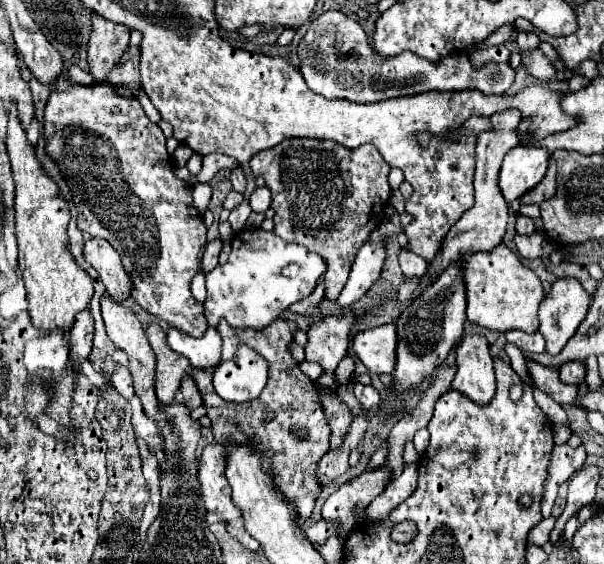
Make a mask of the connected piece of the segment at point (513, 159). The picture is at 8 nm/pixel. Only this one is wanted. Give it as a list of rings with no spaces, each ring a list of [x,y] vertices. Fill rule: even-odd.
[[[517,145],[511,149],[501,165],[499,187],[507,203],[519,199],[523,193],[533,189],[547,171],[549,151],[545,147]]]

